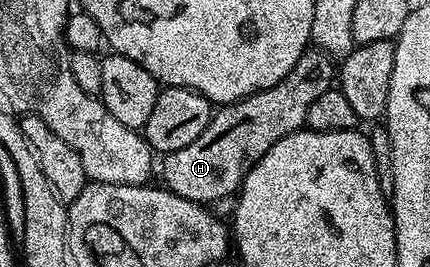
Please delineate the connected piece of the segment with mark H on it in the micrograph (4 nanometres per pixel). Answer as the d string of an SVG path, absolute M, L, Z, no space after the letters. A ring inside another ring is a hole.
M316 47L306 49L299 63L295 63L295 67L291 67L291 71L287 71L287 75L283 75L283 79L275 83L275 87L267 87L263 91L252 93L250 97L243 98L242 101L235 101L232 105L218 108L207 123L203 135L199 135L195 143L187 143L187 147L179 147L179 151L164 154L162 161L165 162L162 165L160 162L159 165L159 173L161 169L161 177L165 180L162 181L164 188L170 189L183 199L202 203L212 203L224 196L236 194L241 188L241 182L251 171L251 167L259 163L259 159L263 159L263 155L267 155L267 151L271 151L271 147L275 147L279 139L297 132L305 125L311 103L315 103L315 99L319 99L319 95L323 95L323 91L327 91L334 81L334 58L322 53Z

